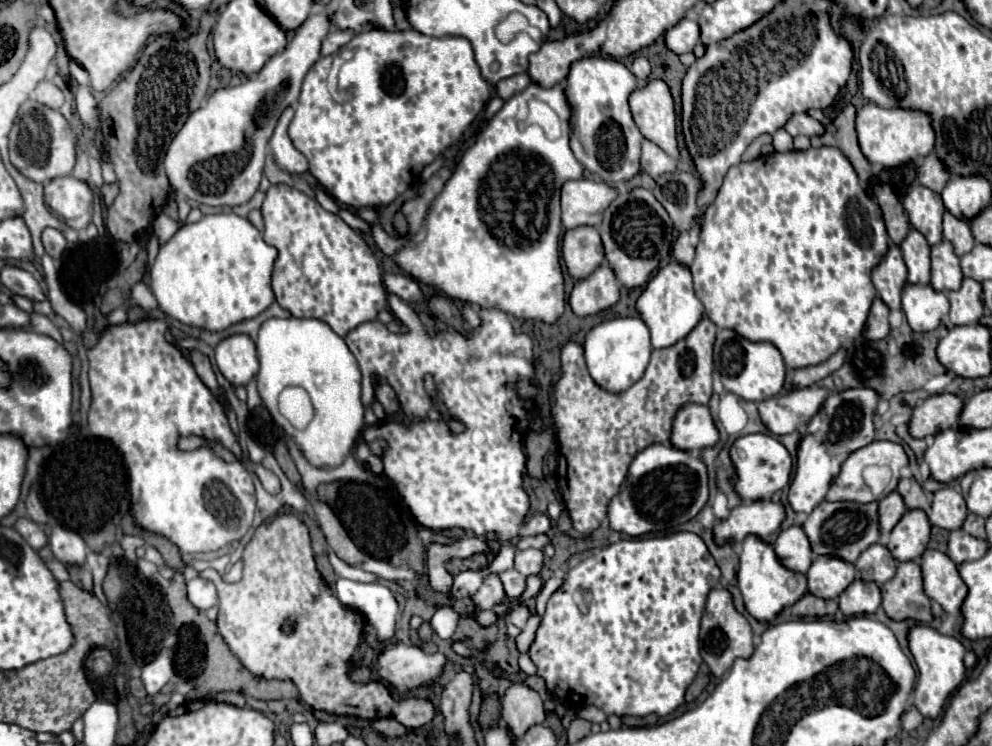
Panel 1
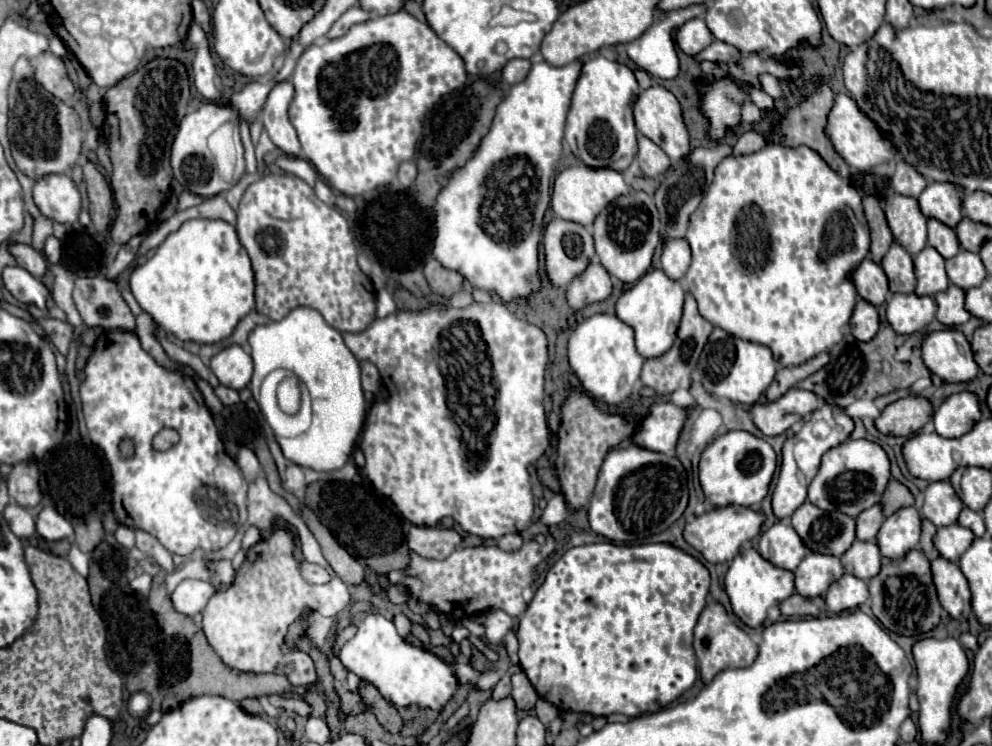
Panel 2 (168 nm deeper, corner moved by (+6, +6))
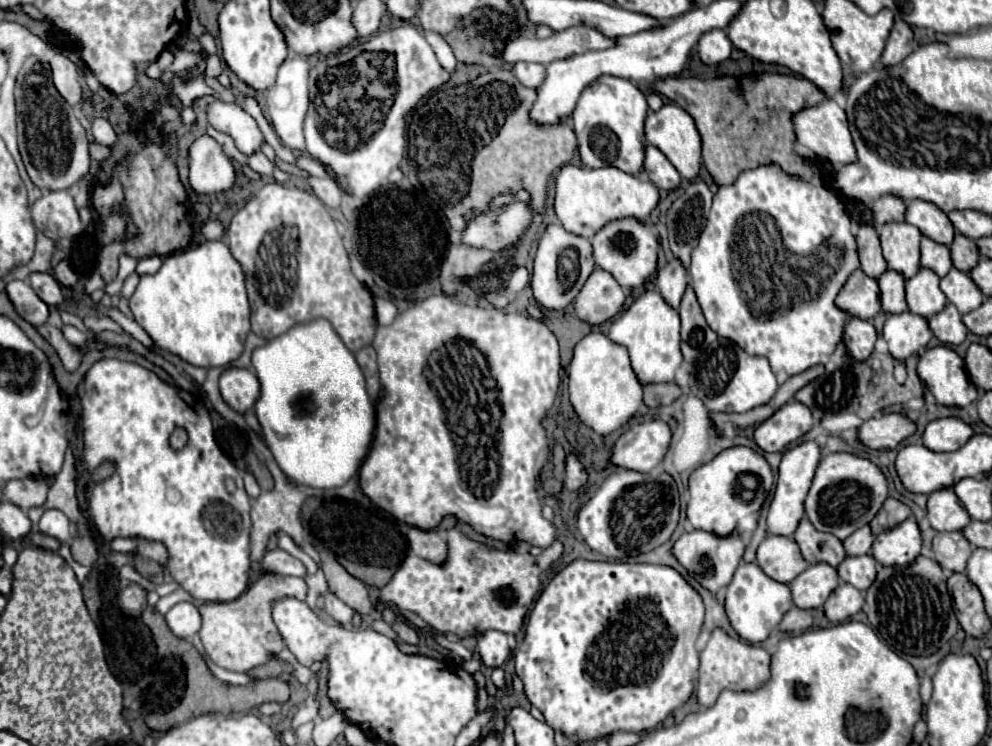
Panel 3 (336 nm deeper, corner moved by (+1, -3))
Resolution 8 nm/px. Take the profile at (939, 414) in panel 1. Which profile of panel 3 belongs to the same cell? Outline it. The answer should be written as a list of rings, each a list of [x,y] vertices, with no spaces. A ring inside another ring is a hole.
[[[887,413],[865,421],[859,427],[861,443],[871,449],[897,449],[897,445],[917,431],[915,421],[905,413]]]

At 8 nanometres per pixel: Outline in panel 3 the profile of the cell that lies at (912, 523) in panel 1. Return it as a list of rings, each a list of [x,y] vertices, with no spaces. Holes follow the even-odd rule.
[[[913,517],[883,531],[873,541],[873,557],[881,565],[909,565],[921,553],[921,531]]]

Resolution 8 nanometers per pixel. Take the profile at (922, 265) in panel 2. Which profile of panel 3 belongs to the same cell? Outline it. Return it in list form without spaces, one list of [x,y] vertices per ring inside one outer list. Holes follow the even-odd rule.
[[[921,267],[919,273],[907,281],[907,305],[911,313],[929,319],[947,305],[939,281],[941,277],[933,275],[933,271],[925,271],[925,267]]]

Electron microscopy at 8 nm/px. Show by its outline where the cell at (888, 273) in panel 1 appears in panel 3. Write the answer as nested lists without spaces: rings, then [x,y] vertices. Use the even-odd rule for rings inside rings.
[[[861,269],[853,271],[841,293],[837,295],[835,303],[849,315],[857,315],[861,319],[871,321],[877,313],[881,313],[877,281],[869,279],[869,275],[865,275]]]

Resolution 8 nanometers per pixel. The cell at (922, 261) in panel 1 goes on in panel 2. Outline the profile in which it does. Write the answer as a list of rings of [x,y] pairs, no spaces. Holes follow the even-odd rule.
[[[896,242],[890,246],[888,254],[882,258],[882,270],[888,278],[888,288],[890,292],[900,292],[900,294],[912,294],[916,286],[916,276],[914,276],[914,266],[912,266],[912,256],[904,254]]]

